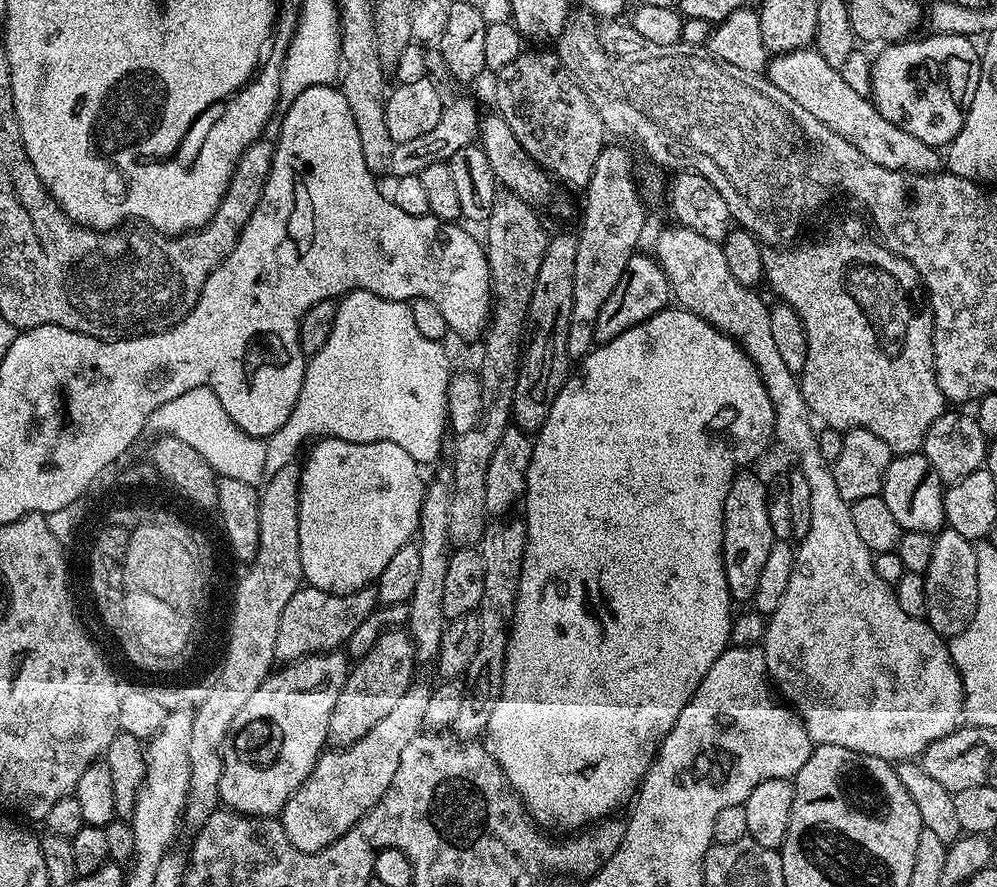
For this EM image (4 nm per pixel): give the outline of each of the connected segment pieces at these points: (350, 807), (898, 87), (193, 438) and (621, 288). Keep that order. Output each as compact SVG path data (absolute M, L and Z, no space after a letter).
M420 678L413 679L406 694L402 694L398 706L394 706L394 710L390 710L390 714L386 714L386 718L382 718L382 722L378 722L374 730L358 738L358 742L354 742L349 748L325 750L320 753L314 770L310 770L306 782L302 782L298 790L294 790L294 794L286 802L286 806L280 811L278 817L284 828L284 836L290 838L295 848L311 853L326 850L334 842L338 842L338 838L342 838L346 830L353 828L375 806L378 798L386 794L386 790L390 790L390 782L394 782L394 773L398 770L398 761L402 759L402 749L410 743L410 738L421 735L426 705L430 703L432 690L431 683L427 684Z
M928 34L925 40L909 38L899 44L889 44L879 49L880 57L870 64L870 96L876 108L886 118L906 134L926 142L931 148L940 150L952 143L956 135L963 130L975 91L978 90L981 53L966 36L942 36Z
M209 388L186 390L178 398L158 406L152 417L148 419L147 427L163 429L163 433L175 433L182 436L182 442L195 450L201 458L216 472L217 477L238 478L238 482L263 485L266 470L266 446L259 436L251 436L242 431L222 410L222 402L218 402L218 394Z
M633 254L630 262L626 262L626 270L622 270L622 278L618 278L618 286L605 304L598 310L598 322L594 322L594 338L596 344L608 344L618 334L626 334L634 326L646 322L654 314L664 311L673 299L672 287L655 255L640 256Z

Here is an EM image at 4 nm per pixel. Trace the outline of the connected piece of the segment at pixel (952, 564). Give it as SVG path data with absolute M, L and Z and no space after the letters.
M945 527L934 539L934 558L923 575L926 582L926 619L939 636L962 634L978 610L978 558L976 544Z

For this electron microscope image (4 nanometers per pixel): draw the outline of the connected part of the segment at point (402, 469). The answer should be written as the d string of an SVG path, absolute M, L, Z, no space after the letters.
M330 436L317 439L312 446L300 468L298 498L298 550L304 580L323 592L344 596L347 592L375 585L390 558L417 535L426 480L420 477L421 465L410 458L402 446L394 446L394 442L379 440L355 444Z

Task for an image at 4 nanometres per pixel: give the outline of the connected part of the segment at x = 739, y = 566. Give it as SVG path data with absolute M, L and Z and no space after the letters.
M741 470L732 480L730 490L726 494L724 507L724 569L726 570L726 586L733 601L751 601L754 590L758 590L758 582L762 579L762 566L770 555L770 546L774 542L770 530L770 514L768 513L767 483L763 484L752 470Z

